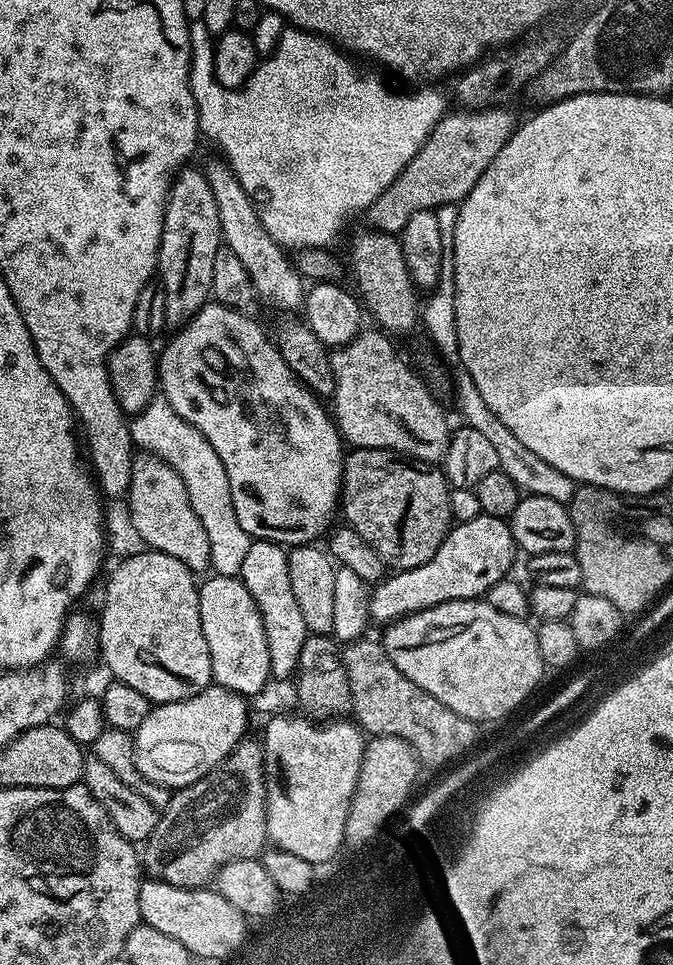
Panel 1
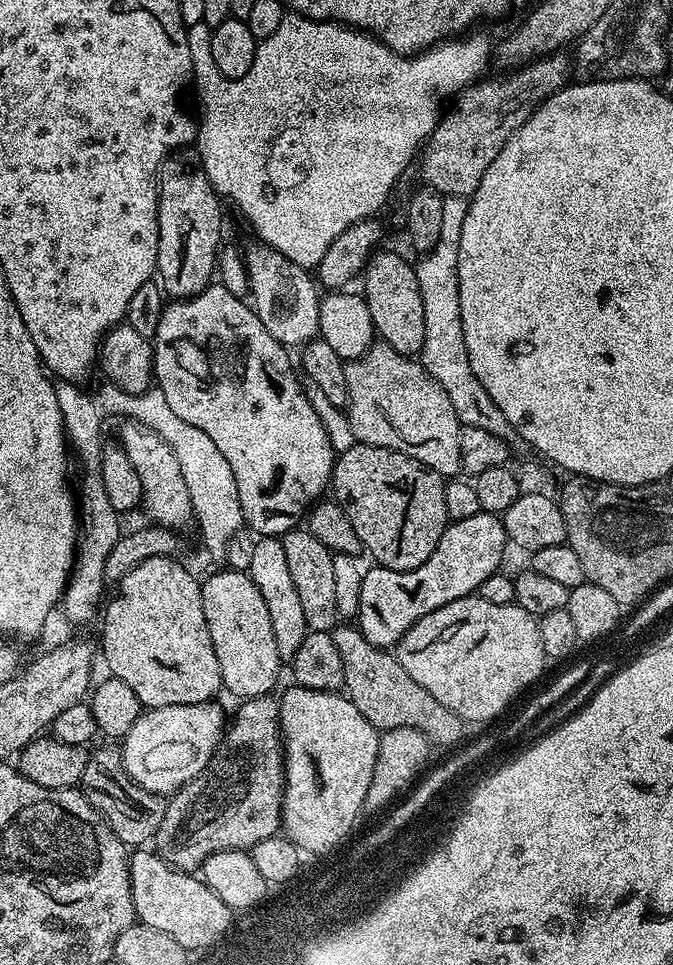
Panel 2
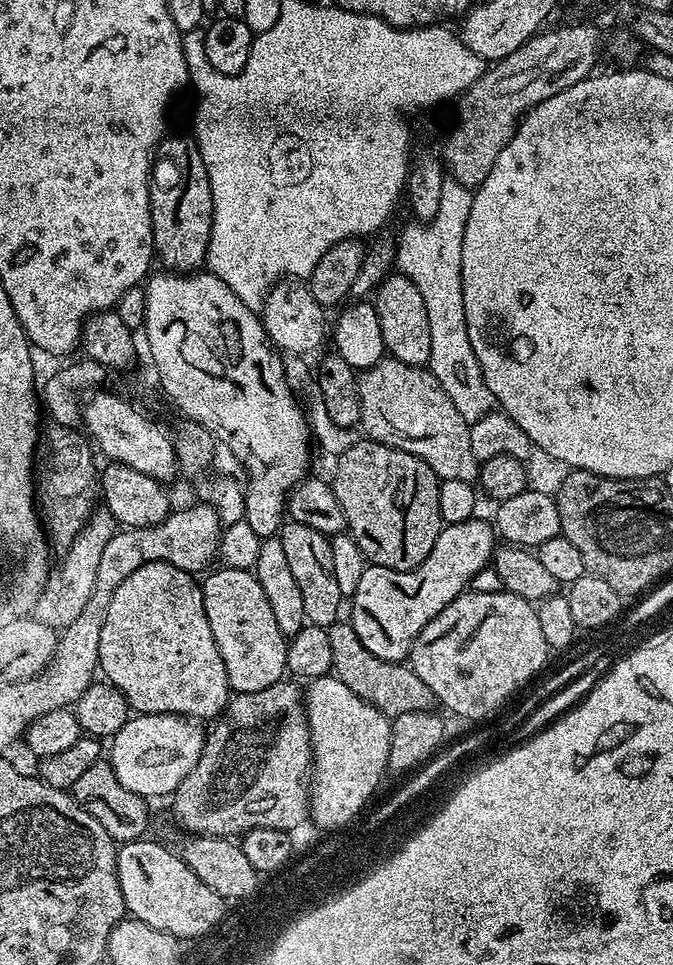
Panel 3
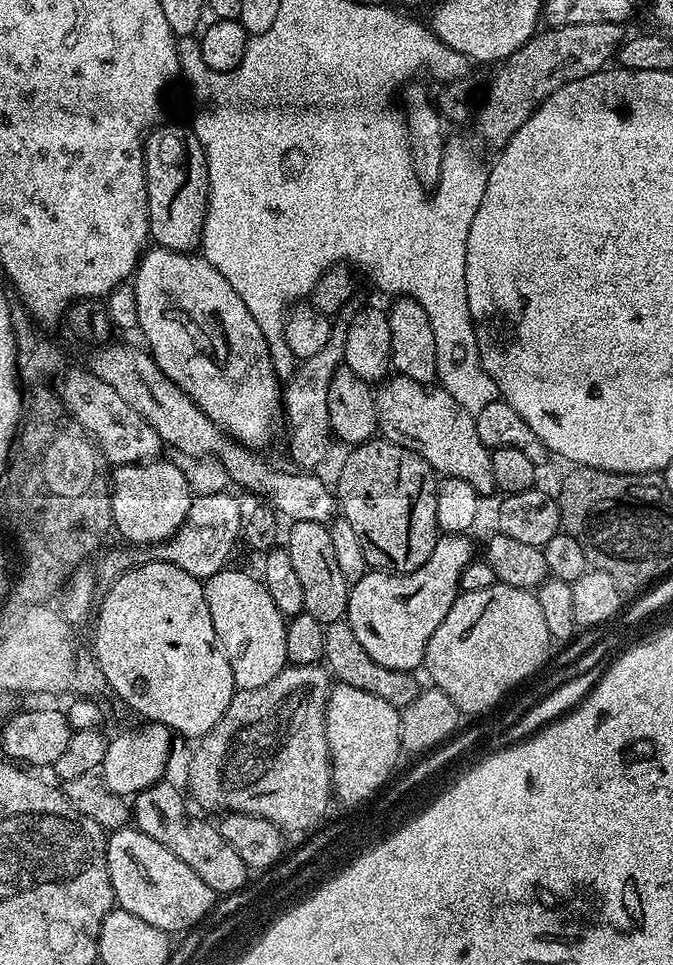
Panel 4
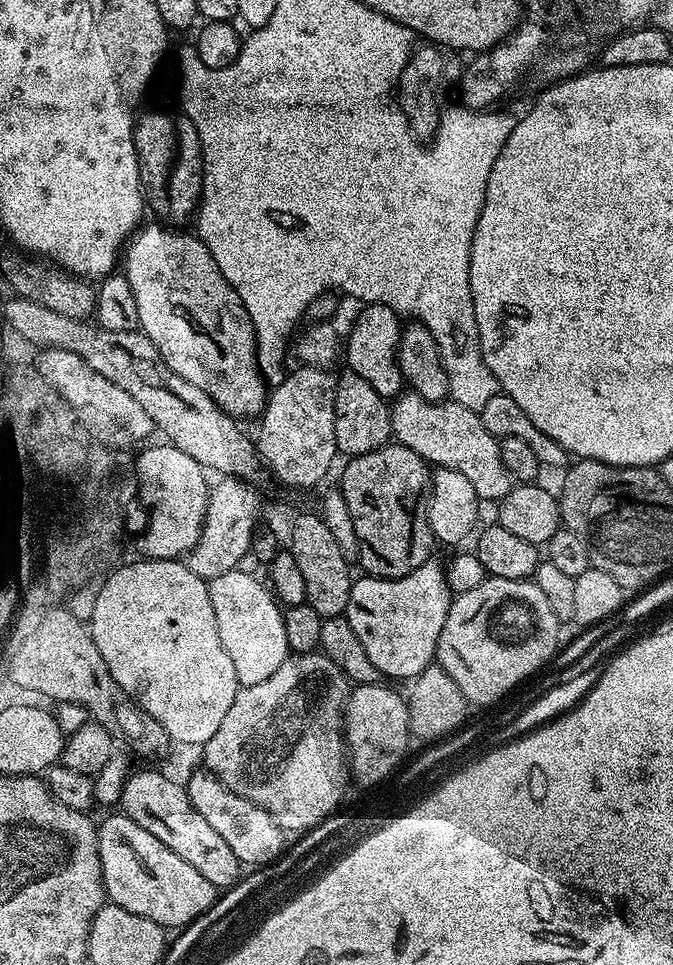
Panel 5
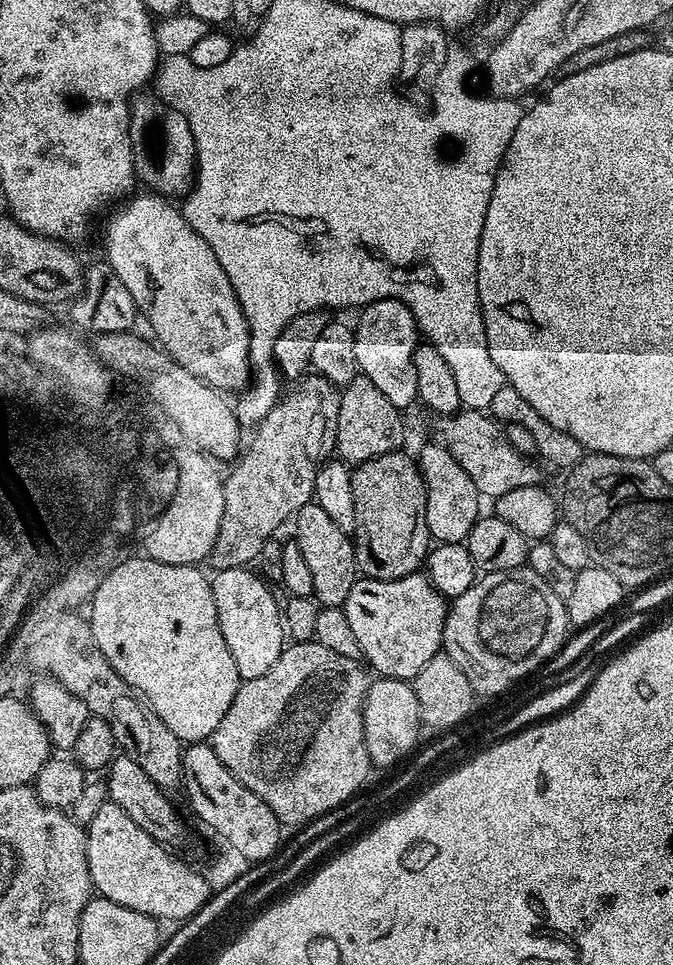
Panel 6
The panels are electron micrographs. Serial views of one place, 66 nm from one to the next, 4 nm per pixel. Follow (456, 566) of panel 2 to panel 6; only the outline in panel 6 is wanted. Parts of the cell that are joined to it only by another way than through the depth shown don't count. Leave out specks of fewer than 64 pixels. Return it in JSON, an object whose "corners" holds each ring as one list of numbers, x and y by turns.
{"corners":[[413,574,397,580,357,579,342,607,346,622,350,622,350,630,354,630,361,657,369,665,372,663,380,671,377,673,381,677,410,682,418,674,418,670,422,670,422,666,426,666,426,662,430,662,430,658,441,651,444,643,444,619,448,617,449,605,446,597,432,585,427,575]]}

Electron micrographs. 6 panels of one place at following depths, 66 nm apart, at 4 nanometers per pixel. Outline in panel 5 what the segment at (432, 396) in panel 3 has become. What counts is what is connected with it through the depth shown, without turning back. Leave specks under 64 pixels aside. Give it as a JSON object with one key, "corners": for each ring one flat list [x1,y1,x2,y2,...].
{"corners":[[411,390,395,397,391,410,395,443,405,444,429,465,458,470,474,486,482,502,499,502,514,486,502,462,500,441,482,426,480,413,455,402,433,402]]}

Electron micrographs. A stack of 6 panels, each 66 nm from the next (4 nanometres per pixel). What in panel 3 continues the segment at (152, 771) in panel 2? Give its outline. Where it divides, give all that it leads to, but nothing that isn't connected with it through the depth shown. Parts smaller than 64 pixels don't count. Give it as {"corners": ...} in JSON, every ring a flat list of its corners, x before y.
{"corners":[[170,714,133,715,111,737,110,763,118,782,134,794,145,798,171,797,176,788,198,762,204,749,206,732,197,721,186,716]]}

